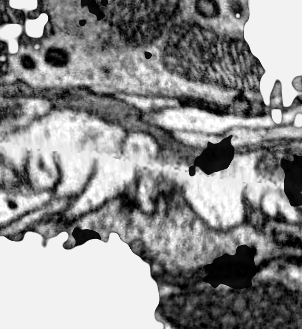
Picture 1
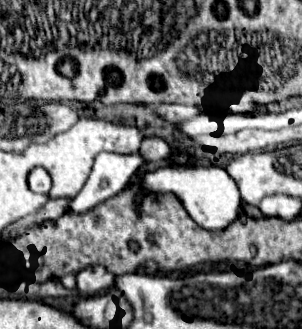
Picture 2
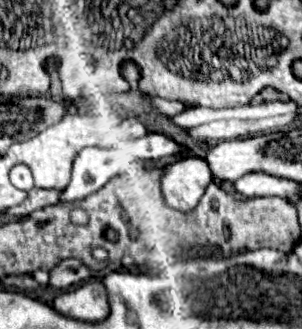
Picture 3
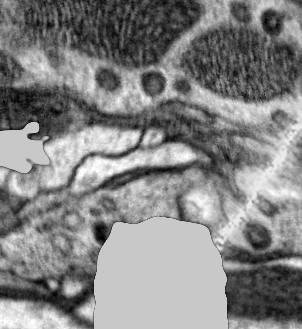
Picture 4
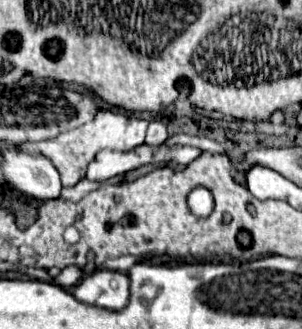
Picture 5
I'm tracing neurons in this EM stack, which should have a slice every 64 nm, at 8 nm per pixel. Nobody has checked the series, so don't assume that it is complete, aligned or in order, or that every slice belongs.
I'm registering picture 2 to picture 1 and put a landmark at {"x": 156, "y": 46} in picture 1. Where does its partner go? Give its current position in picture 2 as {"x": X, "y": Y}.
{"x": 167, "y": 51}

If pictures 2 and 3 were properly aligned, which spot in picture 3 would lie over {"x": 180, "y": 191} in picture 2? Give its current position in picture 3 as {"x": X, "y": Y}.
{"x": 154, "y": 177}

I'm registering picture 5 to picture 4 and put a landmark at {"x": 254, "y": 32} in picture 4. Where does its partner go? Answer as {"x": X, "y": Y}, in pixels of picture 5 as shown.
{"x": 265, "y": 14}

